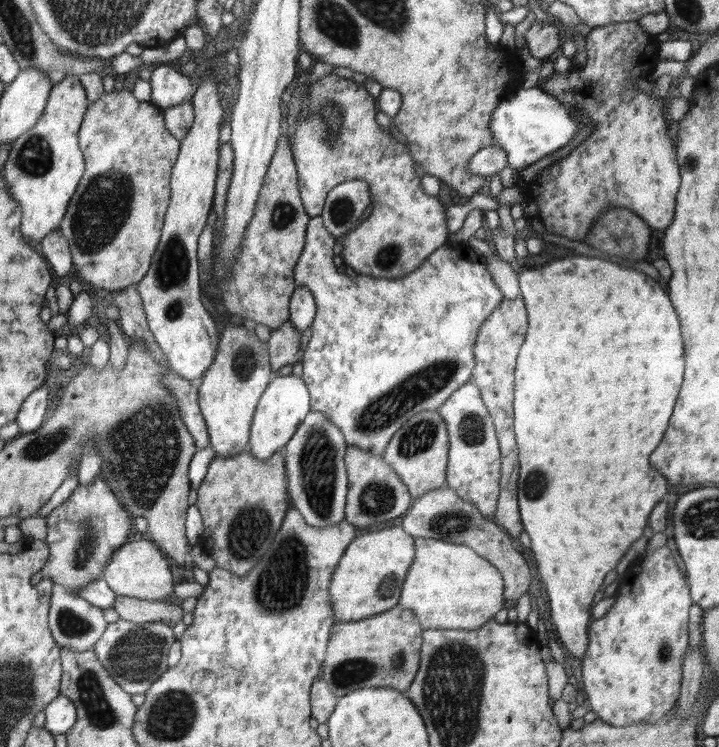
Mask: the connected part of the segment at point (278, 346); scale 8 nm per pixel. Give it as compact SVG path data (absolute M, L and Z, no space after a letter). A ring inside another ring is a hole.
M289 319L282 326L271 331L267 347L272 372L280 370L287 364L303 360L304 351L300 349L301 336L302 330L296 330Z

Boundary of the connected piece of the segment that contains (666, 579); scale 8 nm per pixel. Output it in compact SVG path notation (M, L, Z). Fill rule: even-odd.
M666 545L645 554L624 574L628 590L618 592L608 612L599 619L592 619L586 630L588 647L582 659L582 686L592 712L612 726L630 726L635 722L656 724L676 708L681 692L684 652L689 647L688 610L693 604L690 585Z

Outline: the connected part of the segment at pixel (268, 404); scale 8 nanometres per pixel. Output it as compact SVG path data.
M292 373L287 376L273 374L254 411L249 441L246 446L249 453L258 460L268 460L289 443L310 411L309 390L302 377L296 377Z

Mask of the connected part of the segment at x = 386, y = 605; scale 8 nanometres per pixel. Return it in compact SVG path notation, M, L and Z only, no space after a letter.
M400 524L355 536L346 547L330 581L334 624L358 622L398 605L414 557L414 537L410 536Z

